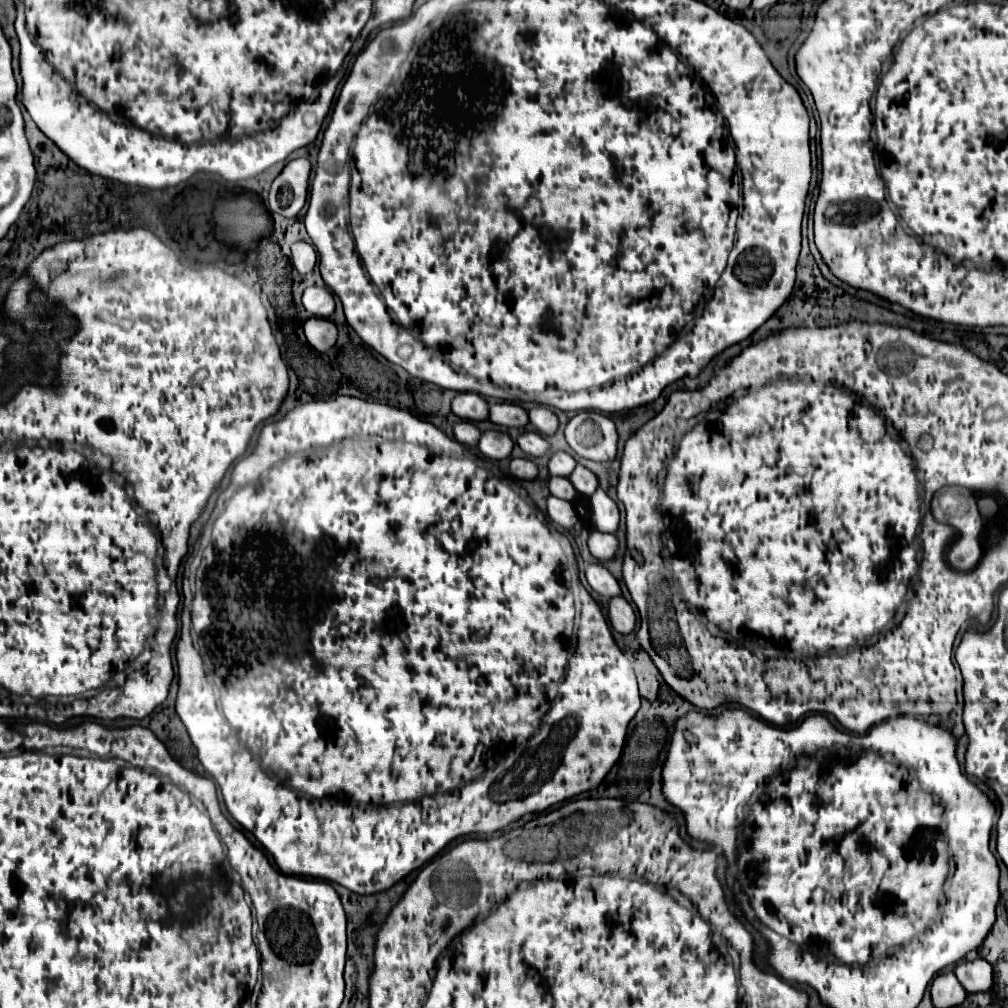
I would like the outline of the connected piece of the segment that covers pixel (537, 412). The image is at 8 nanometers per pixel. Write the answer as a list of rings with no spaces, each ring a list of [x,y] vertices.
[[[536,406],[530,410],[530,424],[538,432],[552,436],[558,430],[558,416],[552,410],[548,410],[546,406]]]

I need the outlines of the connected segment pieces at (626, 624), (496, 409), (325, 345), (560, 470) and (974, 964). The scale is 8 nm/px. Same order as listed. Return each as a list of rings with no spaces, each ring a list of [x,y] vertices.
[[[622,596],[612,598],[608,602],[608,614],[610,614],[610,624],[616,632],[626,636],[636,630],[636,614],[634,614],[632,606]]]
[[[494,402],[490,406],[490,420],[508,428],[524,428],[528,424],[528,412],[518,404]]]
[[[310,316],[304,322],[304,334],[310,346],[314,346],[318,352],[326,352],[336,344],[336,326],[328,318]]]
[[[556,452],[552,454],[548,468],[554,476],[570,476],[570,472],[576,468],[576,460],[566,452]]]
[[[986,960],[964,962],[954,968],[954,974],[968,994],[988,992],[994,986],[994,970]]]

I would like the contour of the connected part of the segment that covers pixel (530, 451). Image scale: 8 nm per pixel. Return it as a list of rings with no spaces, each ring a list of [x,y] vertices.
[[[524,432],[518,438],[518,446],[532,458],[540,458],[540,456],[548,454],[548,448],[550,448],[546,438],[542,434],[538,434],[538,432]]]

